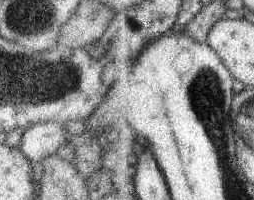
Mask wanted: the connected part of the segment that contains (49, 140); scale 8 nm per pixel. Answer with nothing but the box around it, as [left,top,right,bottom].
[17,121,69,162]

